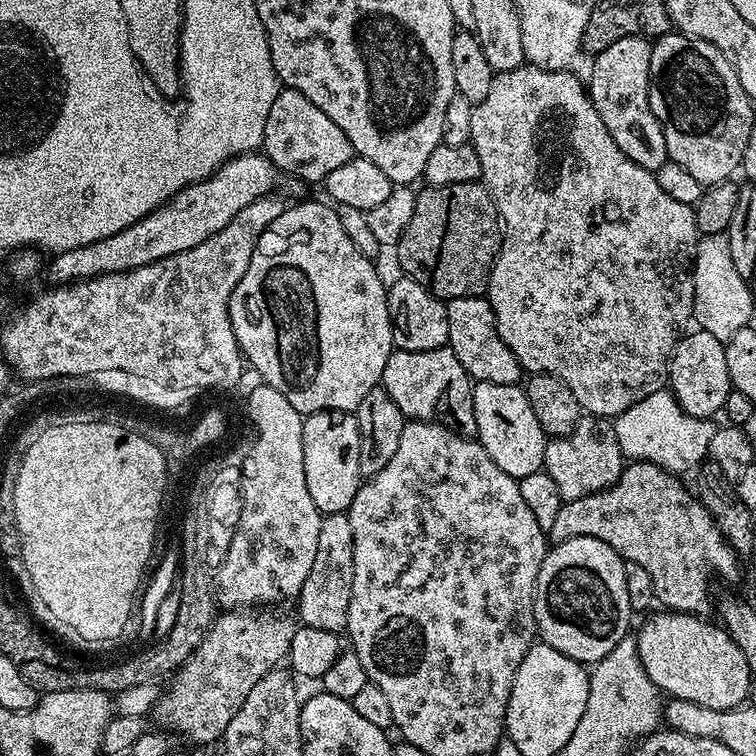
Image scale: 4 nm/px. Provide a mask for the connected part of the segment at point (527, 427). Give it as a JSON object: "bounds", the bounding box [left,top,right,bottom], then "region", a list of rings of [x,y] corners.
{"bounds":[472,382,546,480],"region":[[[479,382],[472,389],[474,398],[475,439],[498,462],[498,470],[506,470],[515,480],[521,480],[526,474],[541,471],[544,466],[544,445],[546,437],[534,410],[530,410],[528,393],[515,384],[498,382]]]}

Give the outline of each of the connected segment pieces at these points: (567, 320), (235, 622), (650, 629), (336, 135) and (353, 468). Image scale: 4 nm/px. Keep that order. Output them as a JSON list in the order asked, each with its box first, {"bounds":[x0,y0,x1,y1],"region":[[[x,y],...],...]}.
[{"bounds":[470,63,698,418],"region":[[[529,63],[509,72],[495,73],[486,98],[482,98],[482,102],[475,104],[472,109],[470,143],[478,154],[482,183],[494,198],[502,225],[500,253],[488,279],[486,298],[494,310],[502,342],[510,346],[514,358],[518,358],[525,373],[562,378],[562,382],[574,390],[574,398],[578,398],[581,409],[587,415],[615,418],[634,406],[634,402],[661,391],[668,384],[668,362],[672,359],[672,351],[680,337],[685,335],[689,327],[688,320],[690,324],[693,319],[692,261],[696,258],[698,243],[696,209],[693,205],[683,204],[678,198],[670,198],[670,194],[658,186],[653,173],[630,162],[630,158],[618,150],[618,142],[610,138],[606,126],[602,126],[602,118],[598,118],[598,110],[594,110],[585,81],[579,80],[574,73],[572,70],[542,70]]]},{"bounds":[154,606,298,744],"region":[[[260,606],[255,610],[224,610],[217,615],[216,620],[208,627],[208,633],[202,638],[202,642],[198,642],[198,646],[192,655],[184,661],[184,664],[181,668],[176,669],[174,675],[171,677],[172,685],[169,688],[165,687],[160,693],[160,700],[157,701],[154,709],[154,717],[161,729],[165,732],[171,732],[173,734],[179,734],[181,737],[189,736],[196,744],[212,744],[221,739],[226,730],[226,726],[230,726],[230,718],[234,718],[234,714],[238,714],[238,710],[242,710],[242,702],[246,702],[246,694],[250,694],[250,690],[254,690],[254,682],[261,680],[267,672],[271,672],[273,668],[277,667],[287,657],[288,651],[290,650],[290,642],[294,638],[296,629],[298,627],[297,621],[292,620],[284,612],[276,612],[280,610],[273,610],[268,606]]]},{"bounds":[634,611,754,712],"region":[[[656,611],[647,617],[649,620],[634,636],[650,682],[669,697],[694,702],[710,710],[725,712],[741,707],[747,701],[744,699],[752,688],[754,674],[742,650],[734,646],[734,638],[730,638],[719,623],[704,620],[708,618],[690,612]]]},{"bounds":[262,87,354,182],"region":[[[281,87],[274,106],[270,106],[262,152],[281,173],[289,172],[300,180],[316,182],[322,182],[330,170],[338,170],[338,166],[350,162],[354,155],[350,138],[342,134],[342,129],[328,115],[322,114],[306,94],[286,87]]]},{"bounds":[302,412,360,514],"region":[[[309,412],[302,426],[302,454],[306,466],[306,490],[321,514],[347,512],[358,494],[360,475],[360,431],[351,412]]]}]

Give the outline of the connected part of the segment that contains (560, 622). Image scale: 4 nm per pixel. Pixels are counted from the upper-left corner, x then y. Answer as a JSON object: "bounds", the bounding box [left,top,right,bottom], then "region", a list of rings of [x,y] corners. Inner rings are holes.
{"bounds":[536,538,634,666],"region":[[[570,538],[561,544],[552,544],[547,554],[544,555],[542,570],[538,570],[538,578],[536,579],[536,626],[539,639],[554,650],[566,654],[571,660],[576,660],[585,666],[595,666],[599,664],[602,658],[606,658],[606,654],[610,654],[610,650],[614,650],[614,646],[618,646],[618,642],[622,642],[622,638],[629,635],[628,623],[634,619],[630,598],[626,595],[625,563],[613,548],[606,546],[606,542],[602,542],[598,538]]]}

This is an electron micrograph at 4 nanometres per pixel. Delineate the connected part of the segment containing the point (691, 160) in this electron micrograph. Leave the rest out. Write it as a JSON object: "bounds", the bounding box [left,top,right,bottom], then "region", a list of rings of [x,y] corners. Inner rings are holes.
{"bounds":[648,30,754,186],"region":[[[679,30],[668,31],[652,45],[648,93],[650,110],[654,110],[654,118],[658,118],[662,134],[666,138],[669,161],[682,166],[682,170],[686,170],[686,174],[690,174],[690,178],[694,178],[700,186],[732,180],[732,171],[740,168],[750,130],[754,127],[754,105],[748,100],[742,83],[739,82],[739,73],[719,50],[710,42],[684,35]]]}

